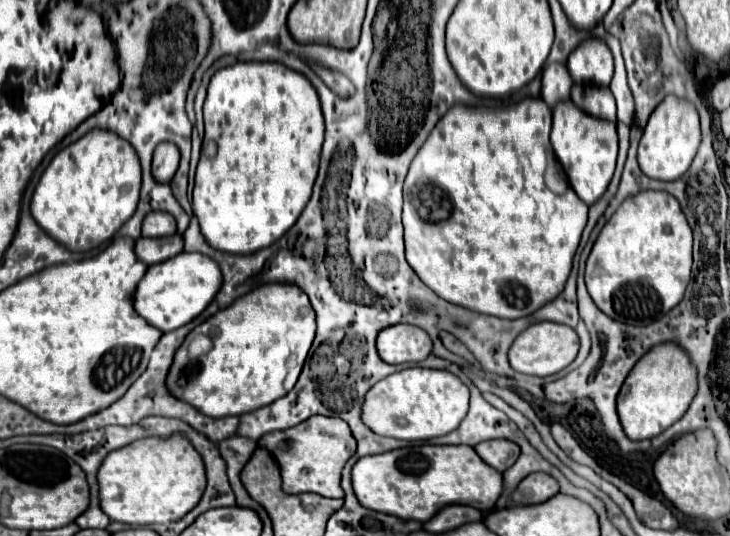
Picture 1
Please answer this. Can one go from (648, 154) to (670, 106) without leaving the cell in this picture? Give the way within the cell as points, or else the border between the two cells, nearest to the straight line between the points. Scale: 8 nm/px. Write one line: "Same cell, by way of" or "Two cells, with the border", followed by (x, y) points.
Same cell, by way of (661, 142), (669, 133)

